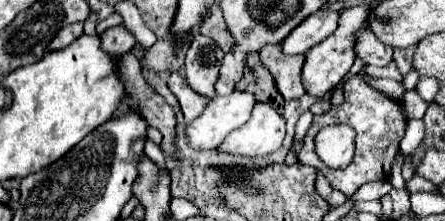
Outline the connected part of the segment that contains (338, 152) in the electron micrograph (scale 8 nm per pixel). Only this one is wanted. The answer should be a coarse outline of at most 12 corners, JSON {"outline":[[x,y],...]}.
{"outline":[[327,126],[315,150],[327,166],[353,160],[355,130]]}

